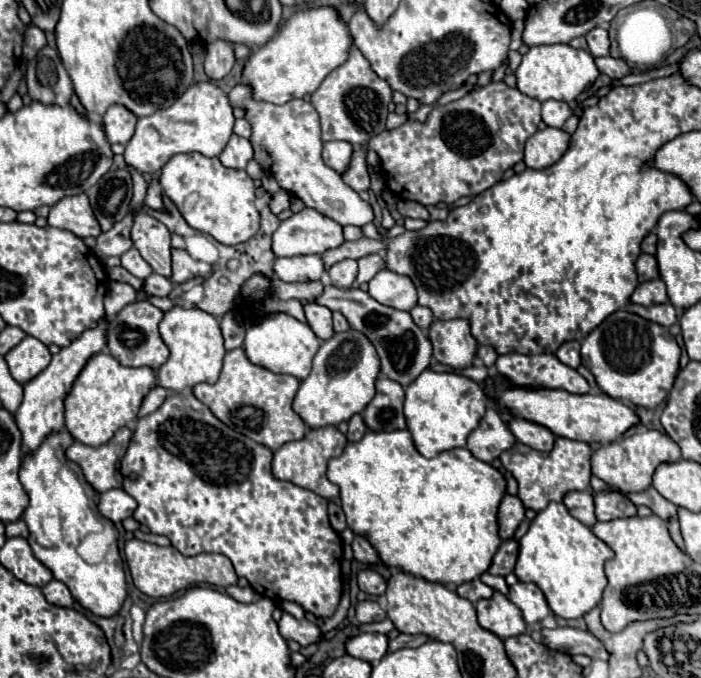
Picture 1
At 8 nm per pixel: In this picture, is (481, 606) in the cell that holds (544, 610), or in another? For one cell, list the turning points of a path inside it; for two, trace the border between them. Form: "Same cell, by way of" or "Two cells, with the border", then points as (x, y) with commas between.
Two cells, with the border (508, 596), (509, 600), (521, 610), (528, 627)

